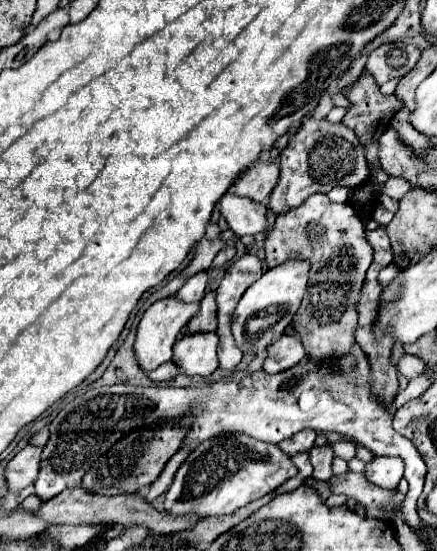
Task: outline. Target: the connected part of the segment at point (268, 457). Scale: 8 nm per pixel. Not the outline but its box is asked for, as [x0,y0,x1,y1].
[165,433,297,517]

